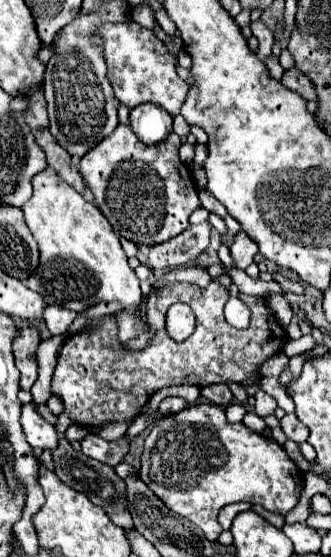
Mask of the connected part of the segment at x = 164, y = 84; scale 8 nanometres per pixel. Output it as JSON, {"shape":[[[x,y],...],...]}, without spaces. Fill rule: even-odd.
{"shape":[[[103,22],[97,28],[101,36],[101,48],[103,48],[103,60],[107,64],[107,78],[113,86],[115,98],[125,104],[127,108],[139,106],[143,102],[153,102],[167,110],[171,116],[177,116],[189,86],[185,80],[181,80],[175,72],[177,60],[167,52],[163,42],[149,30],[143,28],[137,22]]]}

